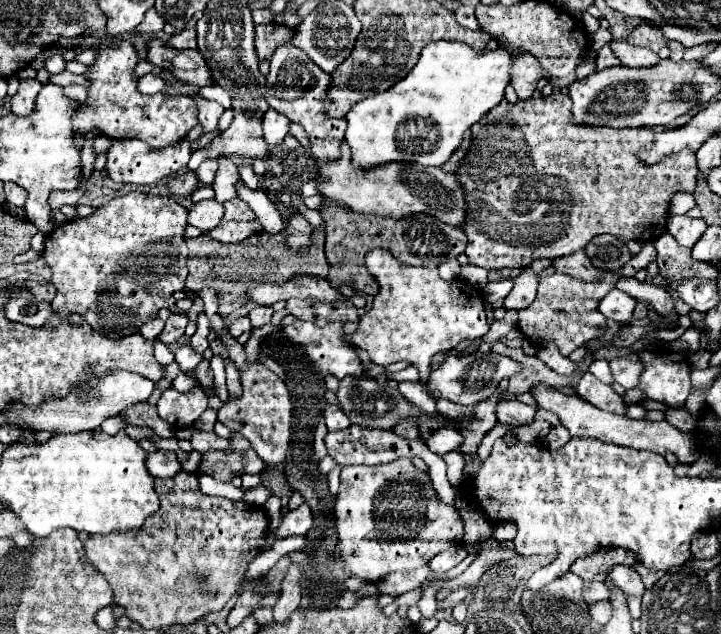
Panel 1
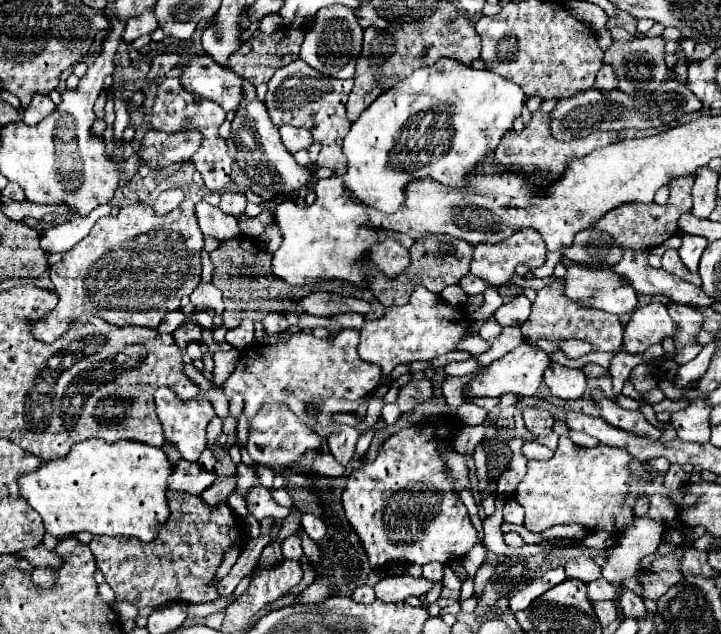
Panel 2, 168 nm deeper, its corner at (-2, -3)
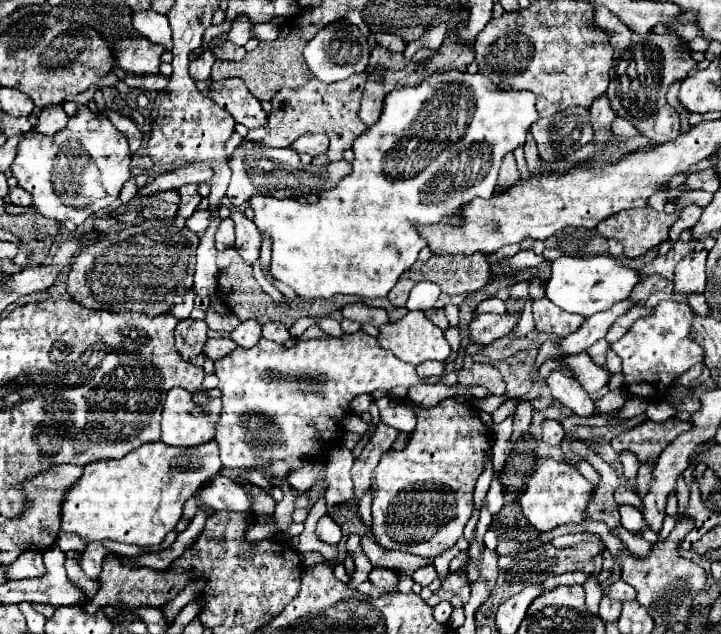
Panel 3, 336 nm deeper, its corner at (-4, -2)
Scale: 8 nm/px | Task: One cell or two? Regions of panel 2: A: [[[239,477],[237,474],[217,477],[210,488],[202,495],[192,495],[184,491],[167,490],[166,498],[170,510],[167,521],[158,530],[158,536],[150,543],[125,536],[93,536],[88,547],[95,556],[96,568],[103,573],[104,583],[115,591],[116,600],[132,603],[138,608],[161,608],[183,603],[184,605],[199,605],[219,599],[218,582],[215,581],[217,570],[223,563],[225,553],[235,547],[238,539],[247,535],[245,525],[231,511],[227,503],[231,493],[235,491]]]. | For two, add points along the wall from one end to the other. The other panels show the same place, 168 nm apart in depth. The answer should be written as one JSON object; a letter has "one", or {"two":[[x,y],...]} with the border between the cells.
{"A":{"two":[[202,495],[202,498],[209,505],[221,501],[226,502]]}}

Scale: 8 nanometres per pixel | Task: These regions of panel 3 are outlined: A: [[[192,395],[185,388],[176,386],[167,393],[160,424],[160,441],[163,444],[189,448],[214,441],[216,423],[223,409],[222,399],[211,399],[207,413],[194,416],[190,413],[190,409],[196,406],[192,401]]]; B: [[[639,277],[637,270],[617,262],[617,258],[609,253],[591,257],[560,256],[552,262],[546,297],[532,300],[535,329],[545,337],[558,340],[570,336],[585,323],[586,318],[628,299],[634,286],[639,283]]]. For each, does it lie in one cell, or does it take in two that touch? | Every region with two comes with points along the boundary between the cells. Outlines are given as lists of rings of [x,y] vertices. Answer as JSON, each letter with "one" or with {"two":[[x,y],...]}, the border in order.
{"A":"one","B":{"two":[[546,297],[566,311],[582,315],[585,318]]}}

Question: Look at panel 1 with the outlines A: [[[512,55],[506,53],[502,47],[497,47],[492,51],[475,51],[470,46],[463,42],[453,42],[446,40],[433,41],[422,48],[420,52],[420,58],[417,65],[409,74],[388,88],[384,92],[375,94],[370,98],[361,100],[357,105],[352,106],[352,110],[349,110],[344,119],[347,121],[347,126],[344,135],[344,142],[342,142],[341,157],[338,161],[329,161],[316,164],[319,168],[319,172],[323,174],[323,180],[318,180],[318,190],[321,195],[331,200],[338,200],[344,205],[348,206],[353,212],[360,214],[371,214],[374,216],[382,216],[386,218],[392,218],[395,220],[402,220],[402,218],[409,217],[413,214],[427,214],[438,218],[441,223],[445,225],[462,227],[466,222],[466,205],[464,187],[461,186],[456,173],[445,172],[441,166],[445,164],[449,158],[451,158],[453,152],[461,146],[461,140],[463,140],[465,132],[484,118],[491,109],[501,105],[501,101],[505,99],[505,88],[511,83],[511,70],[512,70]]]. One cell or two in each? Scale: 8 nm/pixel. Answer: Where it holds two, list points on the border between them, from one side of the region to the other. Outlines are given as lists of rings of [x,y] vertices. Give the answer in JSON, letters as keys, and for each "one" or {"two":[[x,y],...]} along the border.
{"A":{"two":[[345,140],[349,149],[349,163],[355,170],[368,170],[390,161],[440,167]]}}

